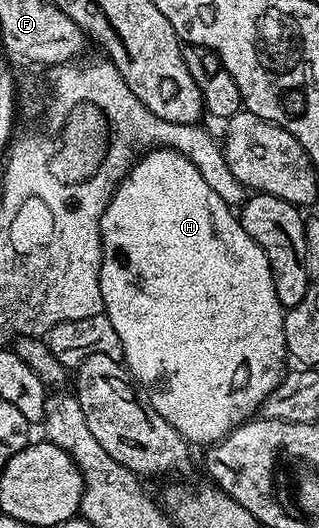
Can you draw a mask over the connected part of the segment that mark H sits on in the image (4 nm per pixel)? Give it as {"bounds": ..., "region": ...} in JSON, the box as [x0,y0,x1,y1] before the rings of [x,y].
{"bounds":[100,147,290,447],"region":[[[152,147],[145,153],[148,154],[145,157],[143,154],[128,170],[127,175],[120,180],[100,220],[100,246],[102,247],[100,290],[104,300],[102,312],[110,319],[110,323],[114,323],[114,331],[118,331],[118,339],[124,348],[122,361],[131,380],[141,390],[148,389],[146,401],[151,412],[157,418],[160,416],[164,420],[161,422],[167,428],[181,433],[185,441],[193,446],[207,447],[230,435],[245,421],[255,418],[265,399],[270,395],[270,391],[274,391],[280,385],[280,380],[286,372],[284,364],[289,364],[290,361],[284,334],[286,310],[278,303],[270,263],[262,247],[258,247],[258,243],[254,243],[254,239],[246,235],[233,206],[228,205],[222,199],[222,195],[218,195],[218,191],[210,187],[210,183],[206,183],[202,171],[198,171],[198,167],[194,167],[190,158],[182,155],[177,149]]]}

